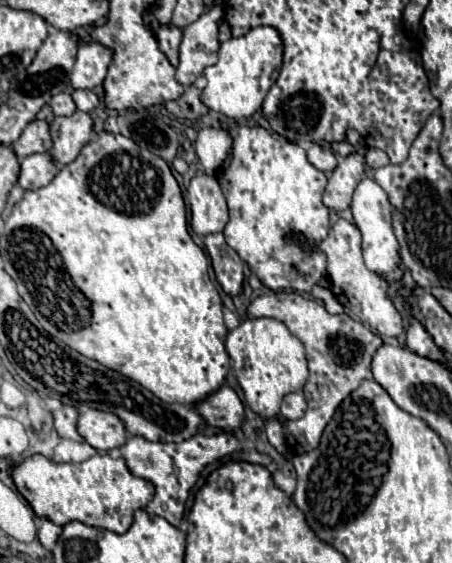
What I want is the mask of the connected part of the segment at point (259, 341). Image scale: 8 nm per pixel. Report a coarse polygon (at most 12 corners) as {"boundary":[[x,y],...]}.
{"boundary":[[243,320],[225,348],[263,418],[307,380],[305,348],[279,320]]}

